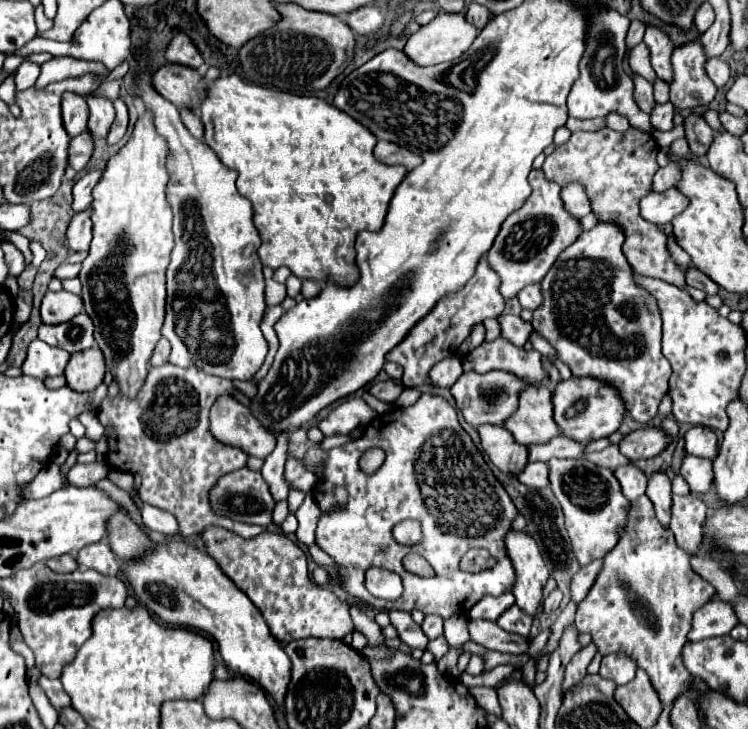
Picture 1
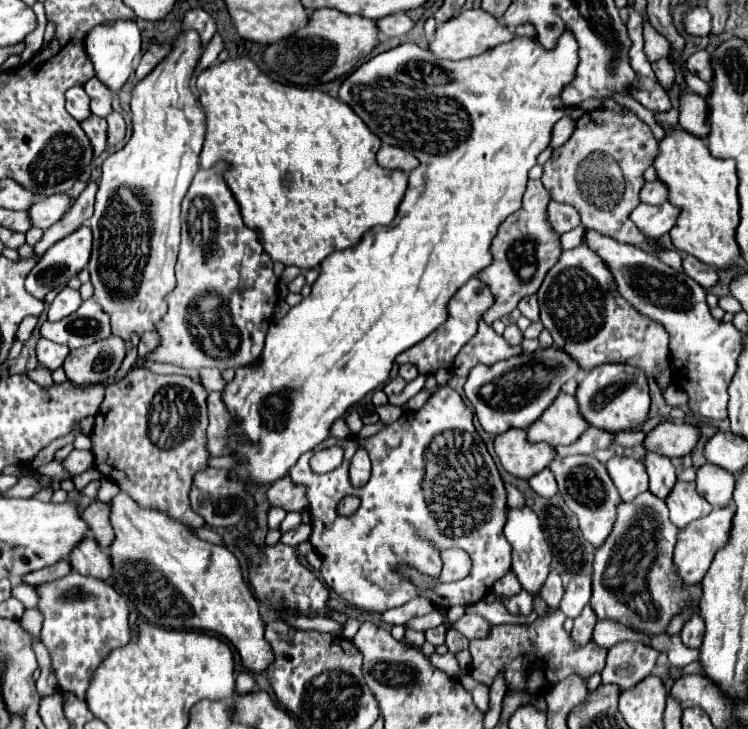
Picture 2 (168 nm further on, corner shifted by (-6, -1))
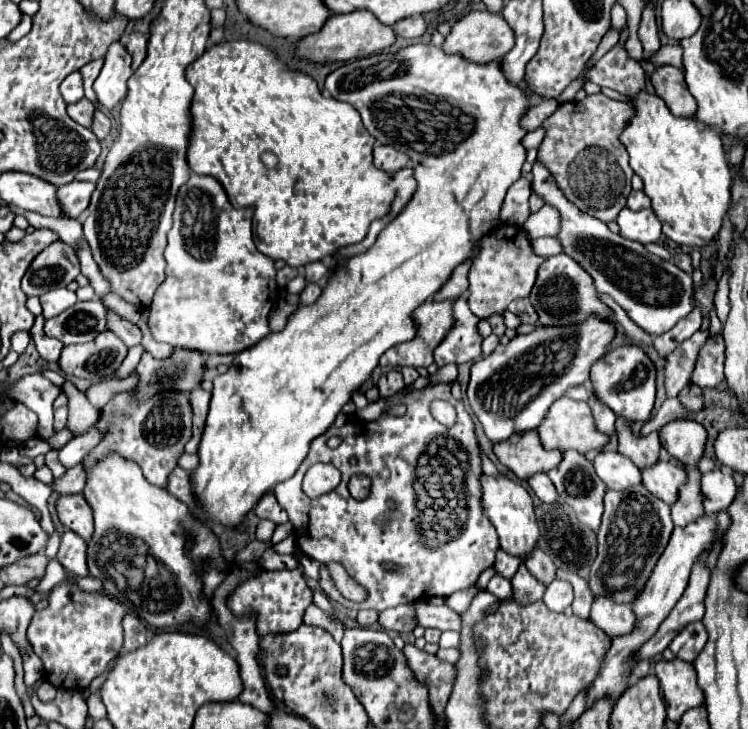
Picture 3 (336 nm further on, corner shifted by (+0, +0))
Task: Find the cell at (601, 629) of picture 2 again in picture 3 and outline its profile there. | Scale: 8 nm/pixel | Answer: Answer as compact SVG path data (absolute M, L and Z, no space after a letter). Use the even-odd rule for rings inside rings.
M605 594L595 596L589 618L593 622L597 622L597 626L601 626L601 630L605 630L605 634L609 638L613 638L617 634L629 634L629 630L633 630L633 626L635 626L635 618L633 618L633 612L629 610L629 606L617 604L617 602L613 602L613 598L609 598Z

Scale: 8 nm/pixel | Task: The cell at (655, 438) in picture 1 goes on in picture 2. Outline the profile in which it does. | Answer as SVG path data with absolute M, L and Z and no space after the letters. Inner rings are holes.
M661 421L655 429L651 429L643 441L645 451L653 451L665 455L669 459L689 455L699 439L699 429L687 423Z

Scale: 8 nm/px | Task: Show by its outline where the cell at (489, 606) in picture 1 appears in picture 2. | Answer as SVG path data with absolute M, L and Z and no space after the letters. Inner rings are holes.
M507 573L503 579L499 579L497 583L495 583L495 587L493 587L493 593L495 593L495 599L499 601L499 603L503 603L503 597L513 597L513 595L517 595L521 591L521 587L519 587L519 581L515 579L515 575L513 573Z

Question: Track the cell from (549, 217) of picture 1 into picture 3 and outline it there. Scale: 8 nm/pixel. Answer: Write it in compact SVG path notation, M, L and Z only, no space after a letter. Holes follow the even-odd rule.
M503 224L483 236L481 252L473 260L473 266L469 270L467 300L471 312L479 318L489 318L491 314L501 314L509 306L509 302L529 296L541 262L543 258L533 254L531 242L525 236L523 228Z

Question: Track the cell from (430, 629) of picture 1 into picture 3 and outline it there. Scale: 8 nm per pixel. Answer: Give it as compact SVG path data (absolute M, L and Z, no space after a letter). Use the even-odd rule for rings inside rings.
M397 606L393 610L385 610L379 612L379 620L377 620L383 628L387 630L395 630L399 634L411 632L417 624L413 622L413 608L411 606Z

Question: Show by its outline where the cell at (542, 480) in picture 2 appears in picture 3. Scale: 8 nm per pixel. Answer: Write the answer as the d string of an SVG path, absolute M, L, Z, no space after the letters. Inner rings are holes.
M535 474L533 478L529 478L529 486L543 502L555 502L559 498L559 494L557 494L557 490L547 474Z

